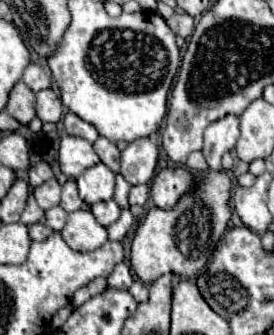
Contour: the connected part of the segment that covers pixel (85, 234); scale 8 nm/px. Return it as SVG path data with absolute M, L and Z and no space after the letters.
M86 210L72 212L60 234L66 244L76 252L92 252L108 240L106 228L96 222L92 212Z

